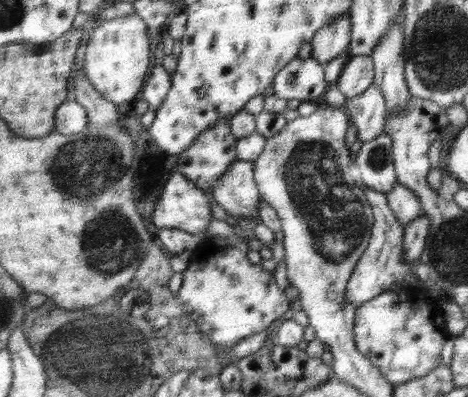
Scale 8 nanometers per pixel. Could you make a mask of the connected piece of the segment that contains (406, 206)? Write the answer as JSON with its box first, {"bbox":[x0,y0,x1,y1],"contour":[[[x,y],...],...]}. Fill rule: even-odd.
{"bbox":[384,183,422,229],"contour":[[[399,183],[384,196],[395,219],[402,225],[402,229],[405,229],[407,224],[422,214],[421,204],[417,196],[409,188]]]}

